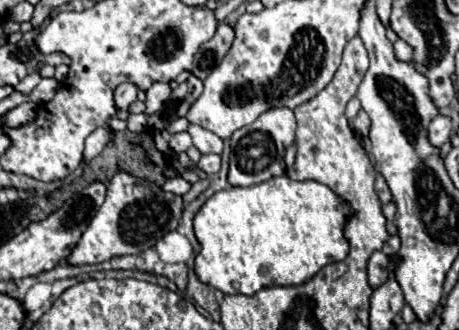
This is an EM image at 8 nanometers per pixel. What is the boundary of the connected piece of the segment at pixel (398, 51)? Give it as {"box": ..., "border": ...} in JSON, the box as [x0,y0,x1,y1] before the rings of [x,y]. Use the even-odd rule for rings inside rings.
{"box":[395,40,413,62],"border":[[[397,40],[397,42],[395,42],[395,56],[397,56],[399,60],[407,62],[407,60],[411,60],[411,56],[413,56],[413,48],[411,48],[407,42]]]}

